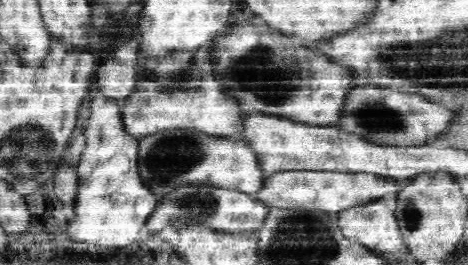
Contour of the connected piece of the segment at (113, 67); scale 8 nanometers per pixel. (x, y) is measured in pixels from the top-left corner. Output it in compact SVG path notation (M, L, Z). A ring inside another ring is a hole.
M108 60L97 69L97 84L101 86L103 96L111 97L111 100L129 97L138 91L140 78L137 73L135 68L125 62Z

